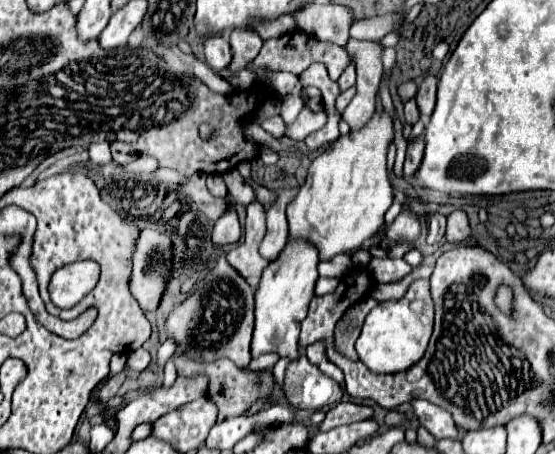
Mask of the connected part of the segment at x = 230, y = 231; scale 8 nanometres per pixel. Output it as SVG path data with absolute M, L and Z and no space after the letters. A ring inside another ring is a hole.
M229 209L221 219L215 221L215 227L213 227L213 233L211 233L213 251L235 245L239 239L241 239L241 225L239 225L239 219L237 219L237 211Z

